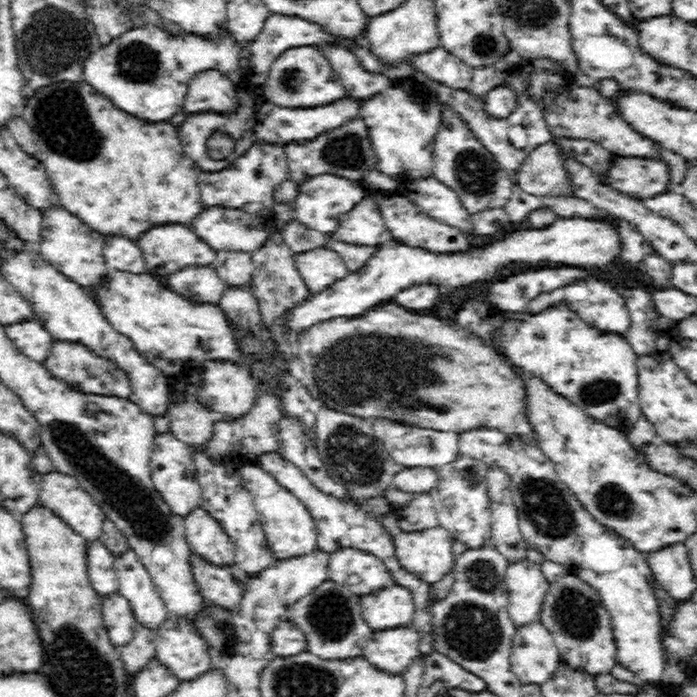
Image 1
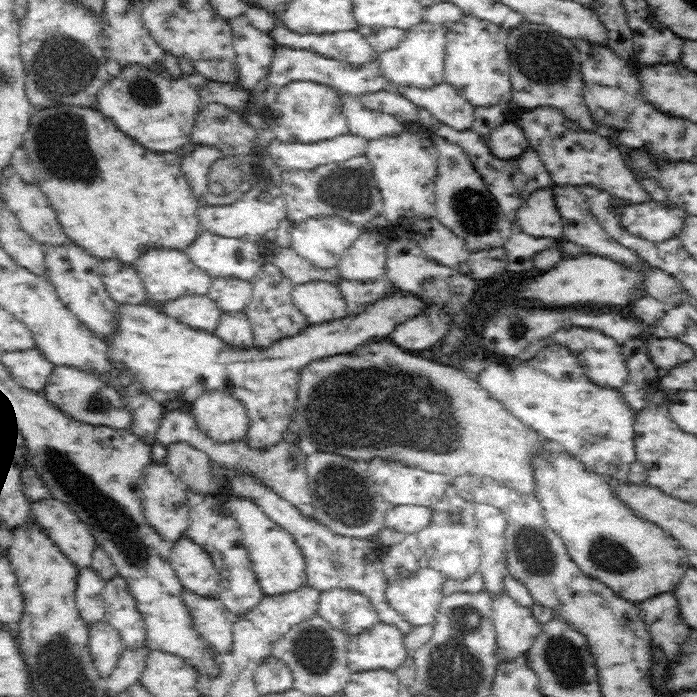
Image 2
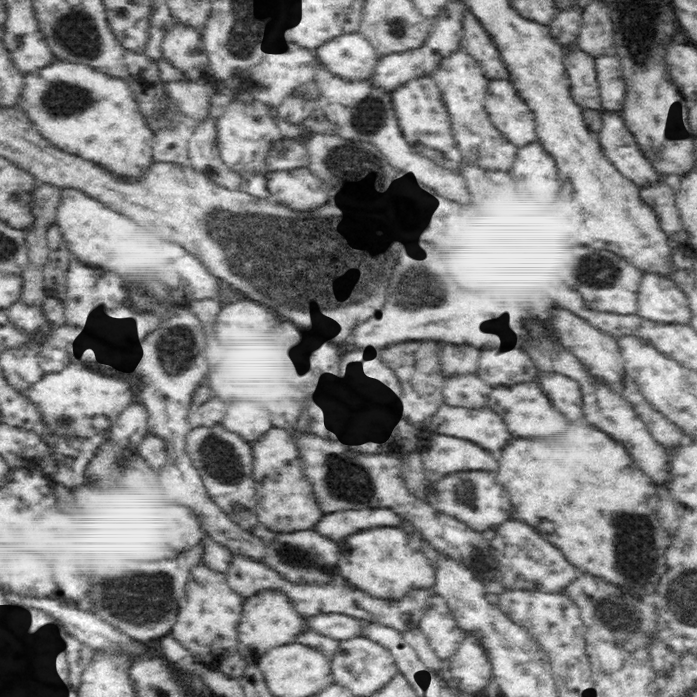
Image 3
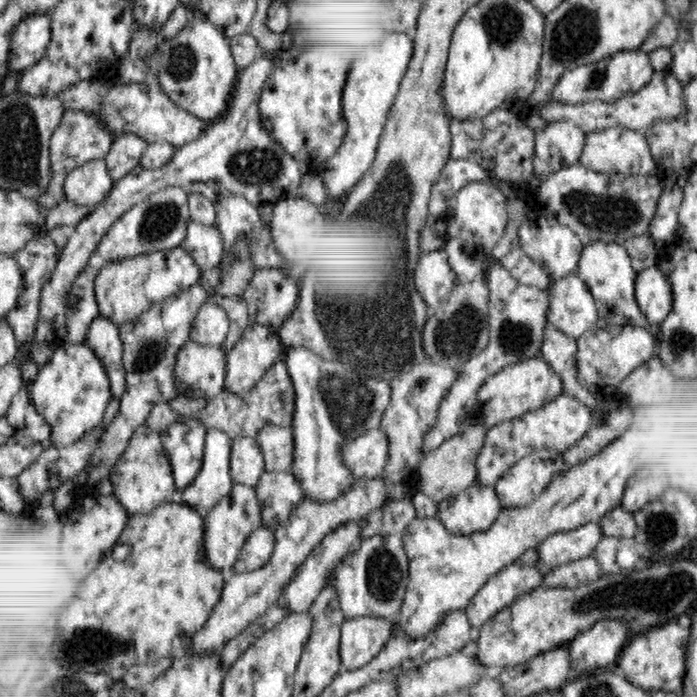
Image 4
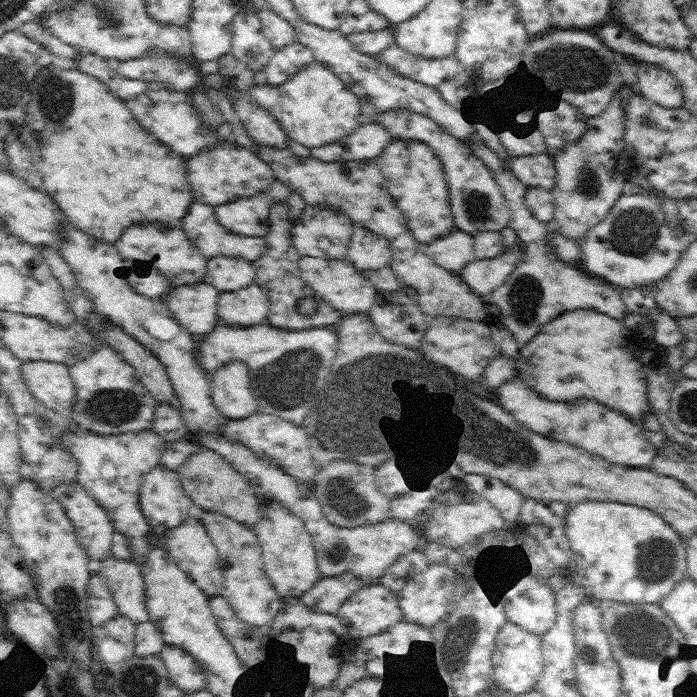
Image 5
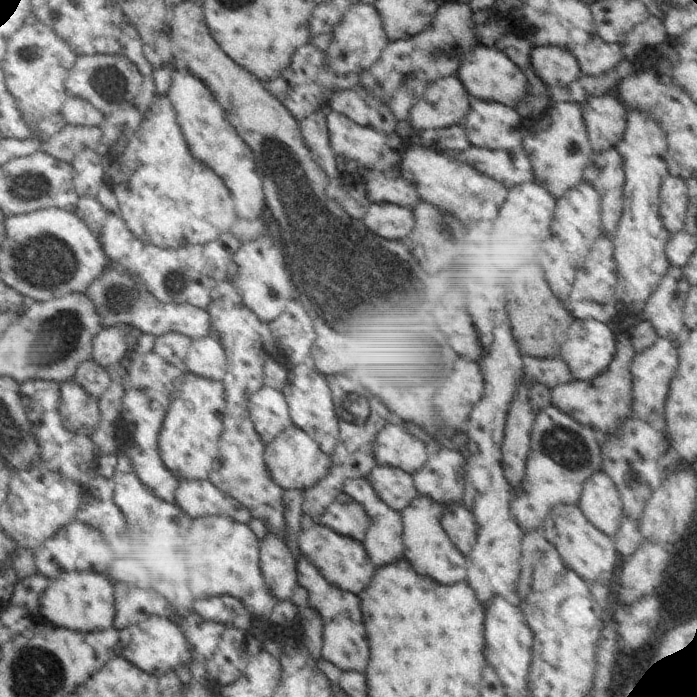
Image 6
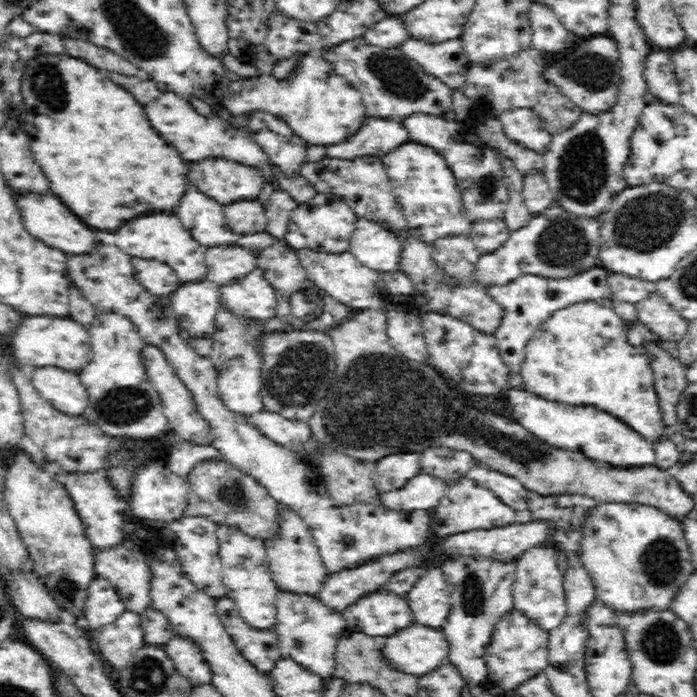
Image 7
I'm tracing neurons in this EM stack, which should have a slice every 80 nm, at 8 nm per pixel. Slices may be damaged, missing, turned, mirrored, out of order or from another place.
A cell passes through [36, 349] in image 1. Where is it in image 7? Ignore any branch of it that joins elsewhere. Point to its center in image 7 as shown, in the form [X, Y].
[63, 389]

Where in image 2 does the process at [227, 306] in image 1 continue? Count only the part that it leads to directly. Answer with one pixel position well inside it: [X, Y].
[234, 328]

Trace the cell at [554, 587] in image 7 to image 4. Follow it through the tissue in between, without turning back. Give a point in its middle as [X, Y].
[557, 143]

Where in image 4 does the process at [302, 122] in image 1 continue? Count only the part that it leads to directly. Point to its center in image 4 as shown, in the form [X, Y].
[103, 335]

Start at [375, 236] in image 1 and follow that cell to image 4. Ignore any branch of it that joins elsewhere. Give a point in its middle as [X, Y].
[211, 326]

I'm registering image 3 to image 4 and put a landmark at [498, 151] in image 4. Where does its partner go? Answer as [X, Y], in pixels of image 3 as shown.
[181, 116]

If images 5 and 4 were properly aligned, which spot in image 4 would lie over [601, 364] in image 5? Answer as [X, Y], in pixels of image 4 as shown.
[309, 85]

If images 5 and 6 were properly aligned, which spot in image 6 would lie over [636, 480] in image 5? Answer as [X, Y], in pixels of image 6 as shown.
[206, 66]

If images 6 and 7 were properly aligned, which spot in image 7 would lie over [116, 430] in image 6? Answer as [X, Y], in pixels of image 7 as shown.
[480, 140]

